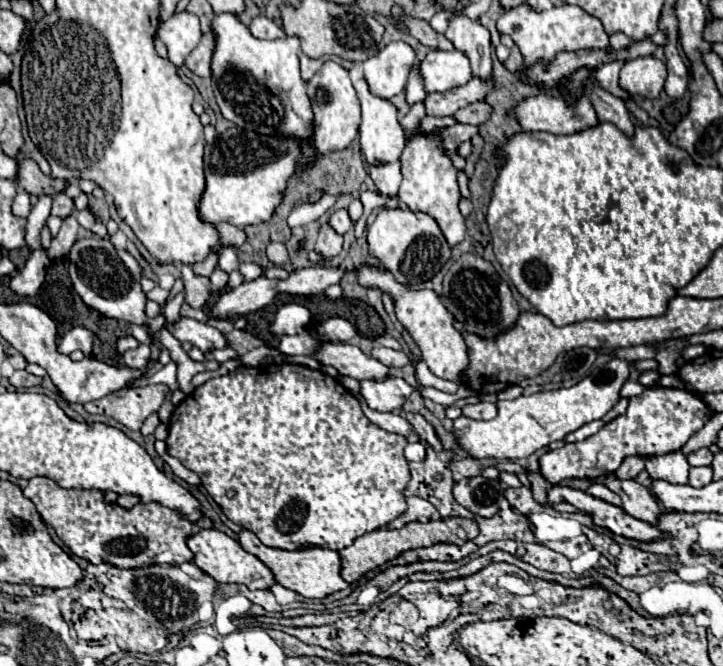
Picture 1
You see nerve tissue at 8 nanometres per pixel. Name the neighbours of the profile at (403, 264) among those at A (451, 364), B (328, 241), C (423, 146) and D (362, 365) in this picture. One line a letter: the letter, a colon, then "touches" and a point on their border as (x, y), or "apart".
A: touches (395, 278)
B: apart
C: touches (433, 219)
D: apart

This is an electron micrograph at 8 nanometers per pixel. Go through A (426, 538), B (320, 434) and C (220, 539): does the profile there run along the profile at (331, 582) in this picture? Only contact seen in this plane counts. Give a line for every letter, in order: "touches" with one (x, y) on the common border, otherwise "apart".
A: touches (341, 569)
B: touches (286, 549)
C: touches (259, 559)

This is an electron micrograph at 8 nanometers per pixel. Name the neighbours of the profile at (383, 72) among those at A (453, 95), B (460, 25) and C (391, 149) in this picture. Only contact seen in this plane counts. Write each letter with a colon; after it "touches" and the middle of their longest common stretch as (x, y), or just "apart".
A: apart
B: apart
C: touches (373, 93)

